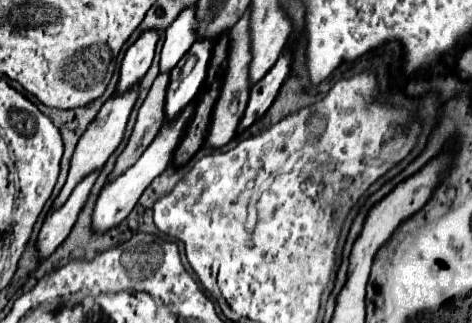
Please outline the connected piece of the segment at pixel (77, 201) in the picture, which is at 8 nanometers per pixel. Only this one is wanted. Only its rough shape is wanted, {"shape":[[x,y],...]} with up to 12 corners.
{"shape":[[101,168],[73,188],[67,202],[45,218],[37,250],[41,260],[69,236]]}

